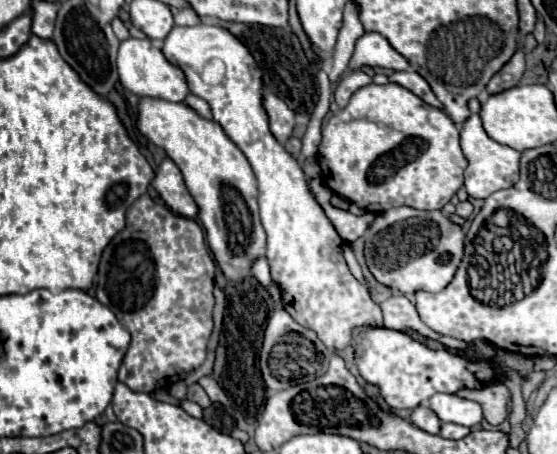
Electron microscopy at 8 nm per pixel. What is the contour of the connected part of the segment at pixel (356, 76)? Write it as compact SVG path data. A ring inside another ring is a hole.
M346 72L346 74L340 78L340 82L338 82L338 86L336 86L336 92L334 92L336 104L338 104L340 108L344 108L344 106L348 104L350 96L352 96L358 88L368 86L370 82L372 82L372 78L370 78L366 72Z

